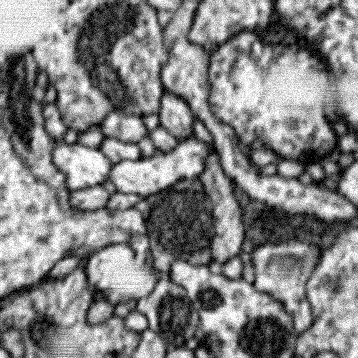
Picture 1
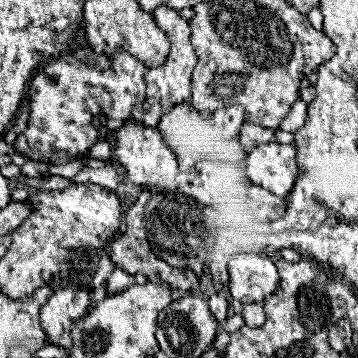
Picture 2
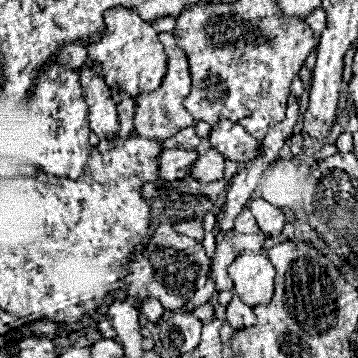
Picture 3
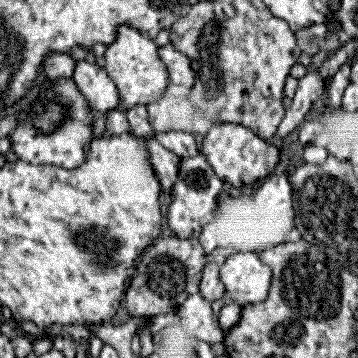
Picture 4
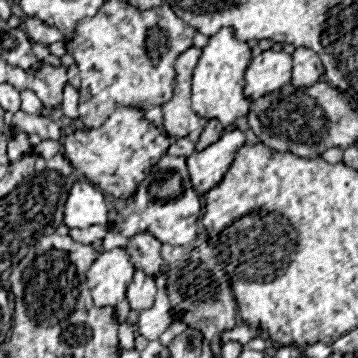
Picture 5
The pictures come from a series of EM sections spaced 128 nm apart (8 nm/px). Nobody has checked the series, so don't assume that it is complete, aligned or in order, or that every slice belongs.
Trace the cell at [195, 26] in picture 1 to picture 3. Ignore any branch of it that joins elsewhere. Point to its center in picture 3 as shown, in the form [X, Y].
[132, 52]

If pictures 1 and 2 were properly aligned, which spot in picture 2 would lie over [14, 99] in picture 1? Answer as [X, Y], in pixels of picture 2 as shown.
[343, 100]

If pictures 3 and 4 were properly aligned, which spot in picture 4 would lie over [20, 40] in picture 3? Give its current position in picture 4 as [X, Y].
[20, 41]

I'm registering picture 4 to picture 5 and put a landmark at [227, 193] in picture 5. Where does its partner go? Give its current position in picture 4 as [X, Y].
[133, 195]

